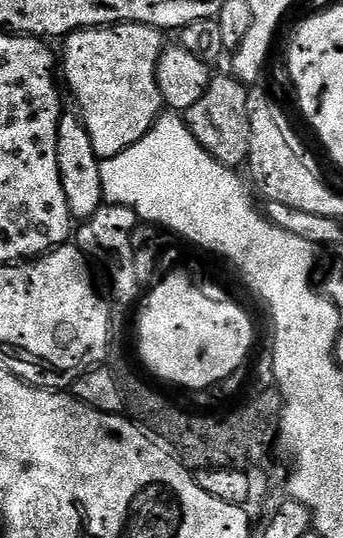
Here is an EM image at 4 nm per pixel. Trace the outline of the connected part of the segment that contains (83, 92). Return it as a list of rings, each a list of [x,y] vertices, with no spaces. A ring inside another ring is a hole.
[[[112,24],[108,28],[83,28],[65,37],[66,80],[74,95],[77,111],[92,138],[92,150],[96,150],[99,161],[110,160],[116,154],[131,148],[163,115],[164,105],[160,86],[156,78],[158,59],[164,47],[163,33],[147,24]]]

